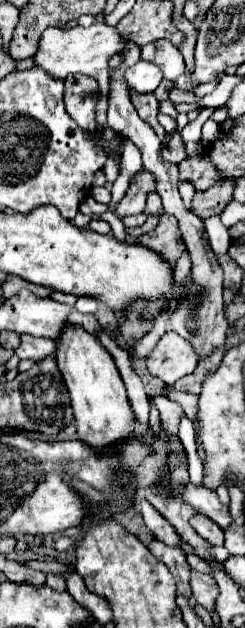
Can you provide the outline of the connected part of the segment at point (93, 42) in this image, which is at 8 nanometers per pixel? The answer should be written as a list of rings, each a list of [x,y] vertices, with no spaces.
[[[94,23],[92,27],[72,27],[72,29],[62,29],[62,27],[48,27],[42,33],[38,51],[32,55],[34,65],[44,69],[50,77],[66,79],[66,75],[72,73],[88,73],[98,79],[100,89],[100,101],[96,104],[96,121],[100,127],[104,127],[104,139],[106,147],[116,149],[120,145],[120,139],[116,139],[117,133],[107,123],[108,91],[110,69],[108,69],[108,59],[114,53],[120,53],[122,49],[122,37],[114,27],[108,27],[106,23]]]

